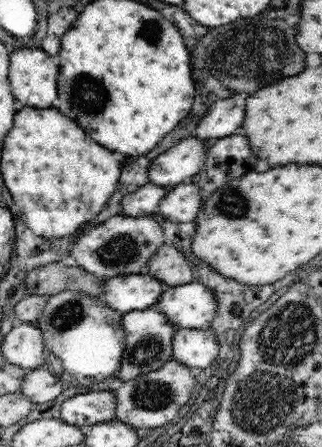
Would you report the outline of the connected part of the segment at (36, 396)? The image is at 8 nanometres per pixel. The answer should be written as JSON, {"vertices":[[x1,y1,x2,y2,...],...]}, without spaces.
{"vertices":[[42,368,27,371,20,393,31,403,43,404,55,400,65,389,57,376]]}

